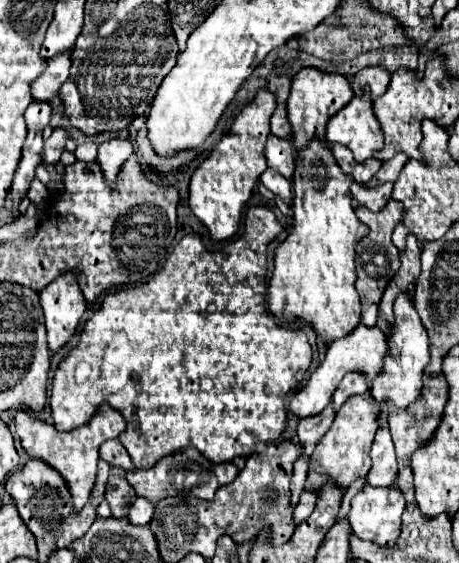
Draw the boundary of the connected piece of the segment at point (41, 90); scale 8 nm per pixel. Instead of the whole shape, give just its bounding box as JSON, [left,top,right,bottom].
[32,53,70,101]

